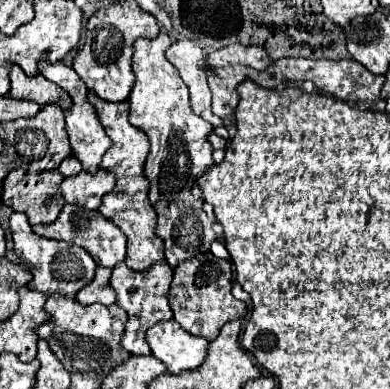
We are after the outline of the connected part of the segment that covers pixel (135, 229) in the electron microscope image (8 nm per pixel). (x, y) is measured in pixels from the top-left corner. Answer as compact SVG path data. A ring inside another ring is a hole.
M89 91L89 103L93 103L97 117L111 137L113 145L107 149L107 153L101 159L101 169L107 169L115 175L117 183L111 193L103 197L103 203L99 207L101 215L113 221L125 235L127 235L127 259L125 263L133 267L135 271L145 271L153 261L163 259L163 239L155 235L155 209L151 207L147 193L149 193L149 181L145 177L145 159L149 153L149 137L139 127L133 127L129 123L129 101L121 103L109 103L101 101L95 91Z

